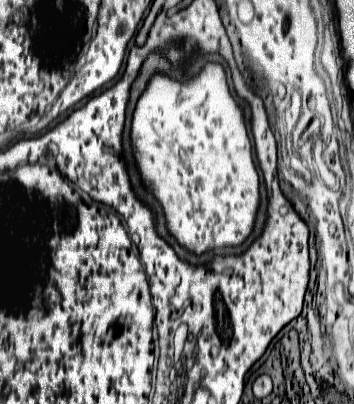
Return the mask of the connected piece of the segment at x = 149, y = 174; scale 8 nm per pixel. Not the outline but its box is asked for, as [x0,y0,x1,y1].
[130,64,260,254]

